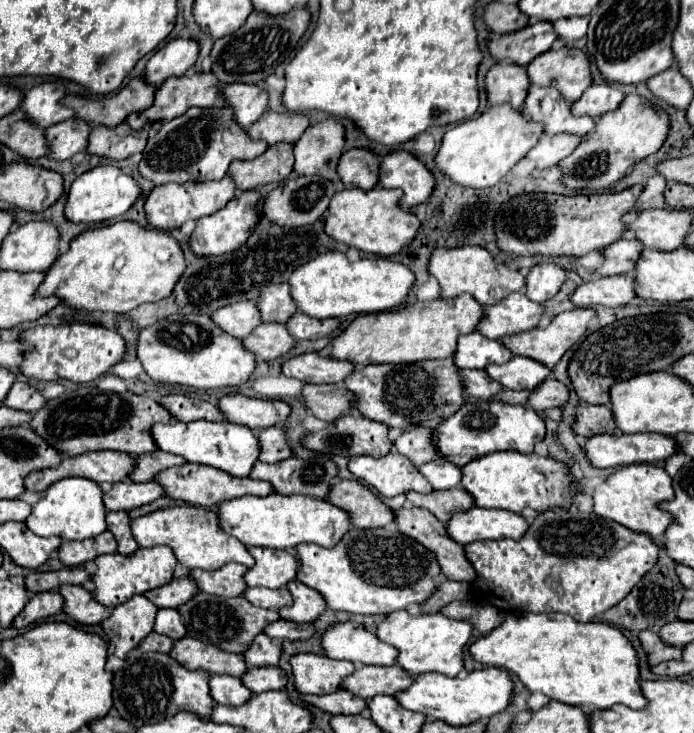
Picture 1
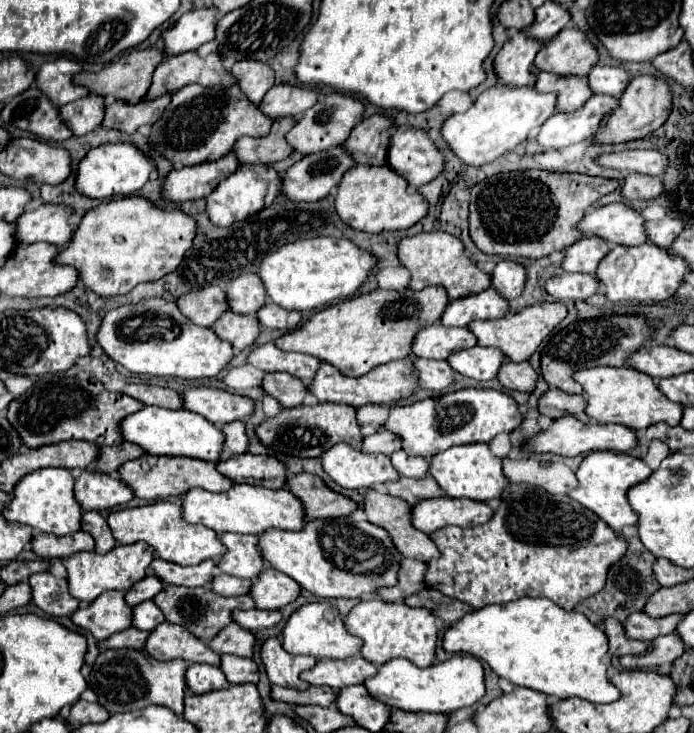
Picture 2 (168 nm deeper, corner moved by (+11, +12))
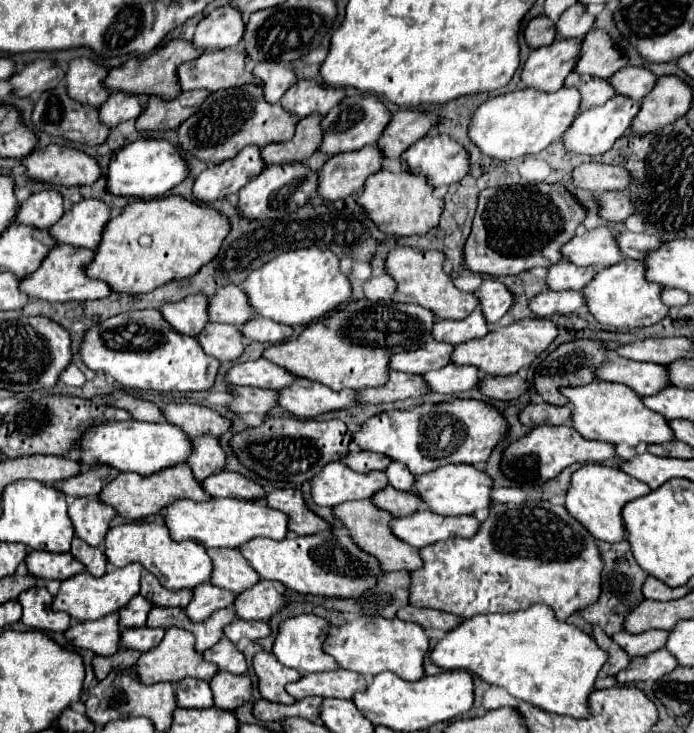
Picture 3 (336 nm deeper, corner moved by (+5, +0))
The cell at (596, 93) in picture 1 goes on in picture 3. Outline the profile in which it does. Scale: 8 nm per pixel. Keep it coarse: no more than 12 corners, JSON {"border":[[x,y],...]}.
{"border":[[627,66],[609,78],[617,94],[639,102],[655,86],[647,68]]}

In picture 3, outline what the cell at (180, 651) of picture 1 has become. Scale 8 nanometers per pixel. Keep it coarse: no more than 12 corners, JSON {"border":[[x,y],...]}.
{"border":[[169,628],[135,666],[145,684],[219,672],[195,652],[195,636]]}

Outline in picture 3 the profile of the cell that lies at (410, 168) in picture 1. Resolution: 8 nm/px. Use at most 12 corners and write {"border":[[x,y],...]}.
{"border":[[445,134],[423,136],[403,152],[411,172],[433,188],[469,170],[465,148]]}

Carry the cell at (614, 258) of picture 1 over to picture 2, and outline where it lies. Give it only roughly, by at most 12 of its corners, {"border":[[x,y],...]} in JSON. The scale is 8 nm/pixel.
{"border":[[581,238],[565,248],[563,272],[595,274],[609,248]]}

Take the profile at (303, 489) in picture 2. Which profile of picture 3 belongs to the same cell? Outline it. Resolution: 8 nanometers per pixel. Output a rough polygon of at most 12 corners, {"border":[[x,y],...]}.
{"border":[[299,488],[267,494],[267,504],[287,512],[289,530],[299,536],[329,528],[309,510]]}

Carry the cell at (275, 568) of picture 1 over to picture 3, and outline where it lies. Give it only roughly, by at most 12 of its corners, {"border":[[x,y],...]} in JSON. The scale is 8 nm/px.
{"border":[[211,548],[213,584],[239,594],[261,580],[239,548]]}

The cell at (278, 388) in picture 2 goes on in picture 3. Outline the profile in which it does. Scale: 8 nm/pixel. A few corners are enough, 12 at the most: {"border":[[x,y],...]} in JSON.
{"border":[[235,388],[231,410],[267,416],[279,406],[277,390]]}

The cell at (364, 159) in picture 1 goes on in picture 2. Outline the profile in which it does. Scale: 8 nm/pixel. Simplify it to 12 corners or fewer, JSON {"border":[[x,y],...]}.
{"border":[[365,118],[343,148],[357,164],[387,160],[393,120]]}

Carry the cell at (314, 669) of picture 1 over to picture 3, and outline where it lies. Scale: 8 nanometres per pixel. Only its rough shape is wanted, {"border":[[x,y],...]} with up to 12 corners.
{"border":[[259,652],[253,668],[261,696],[269,702],[295,704],[285,690],[301,678],[279,664],[273,652]]}

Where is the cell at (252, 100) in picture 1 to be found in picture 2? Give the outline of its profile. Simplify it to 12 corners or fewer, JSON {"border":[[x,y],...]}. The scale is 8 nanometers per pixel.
{"border":[[241,60],[231,72],[245,96],[259,104],[275,84],[275,70]]}

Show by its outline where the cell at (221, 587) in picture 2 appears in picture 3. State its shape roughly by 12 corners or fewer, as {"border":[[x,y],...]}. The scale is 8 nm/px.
{"border":[[213,584],[195,586],[185,608],[193,622],[207,620],[211,612],[229,608],[235,600]]}

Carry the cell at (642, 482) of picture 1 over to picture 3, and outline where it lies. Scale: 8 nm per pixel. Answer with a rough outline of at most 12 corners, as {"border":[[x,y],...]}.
{"border":[[585,464],[565,506],[597,540],[627,536],[623,506],[649,492],[619,468]]}

